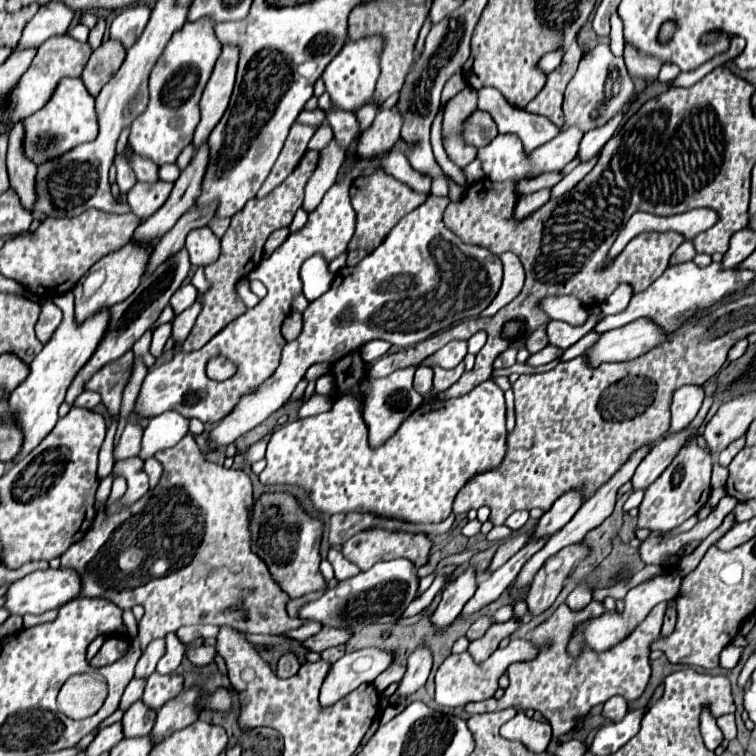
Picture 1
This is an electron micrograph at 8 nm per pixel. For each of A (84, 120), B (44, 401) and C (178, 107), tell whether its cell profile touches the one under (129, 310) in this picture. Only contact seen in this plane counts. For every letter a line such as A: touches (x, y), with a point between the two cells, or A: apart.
A: apart
B: touches (91, 356)
C: apart

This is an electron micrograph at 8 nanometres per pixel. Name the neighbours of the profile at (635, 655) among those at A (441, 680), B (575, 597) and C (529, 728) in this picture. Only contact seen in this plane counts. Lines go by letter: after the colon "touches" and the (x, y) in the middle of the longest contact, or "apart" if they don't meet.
A: touches (523, 662)
B: touches (579, 610)
C: touches (550, 726)

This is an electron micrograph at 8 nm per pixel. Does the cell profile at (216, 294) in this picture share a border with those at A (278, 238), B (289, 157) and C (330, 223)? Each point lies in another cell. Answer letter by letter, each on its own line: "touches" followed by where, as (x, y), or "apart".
A: touches (268, 236)
B: touches (285, 178)
C: touches (215, 334)

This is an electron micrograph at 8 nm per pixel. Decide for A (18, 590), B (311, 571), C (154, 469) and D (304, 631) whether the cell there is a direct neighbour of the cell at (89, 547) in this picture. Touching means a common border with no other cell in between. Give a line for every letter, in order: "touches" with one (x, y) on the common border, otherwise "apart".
A: touches (78, 574)
B: touches (258, 555)
C: touches (161, 472)
D: touches (294, 629)

